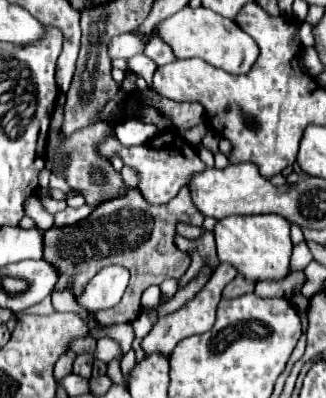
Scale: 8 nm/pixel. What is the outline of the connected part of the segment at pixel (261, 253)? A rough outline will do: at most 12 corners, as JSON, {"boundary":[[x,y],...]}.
{"boundary":[[226,216],[220,262],[252,282],[290,272],[282,216]]}

